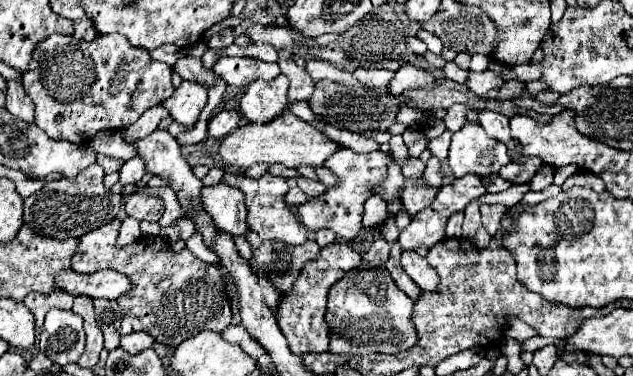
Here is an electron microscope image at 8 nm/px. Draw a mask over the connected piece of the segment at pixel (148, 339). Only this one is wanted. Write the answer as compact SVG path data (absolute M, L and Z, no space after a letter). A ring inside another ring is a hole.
M129 333L129 335L123 335L121 337L121 349L125 349L127 353L139 353L147 347L153 345L153 337L149 333Z

